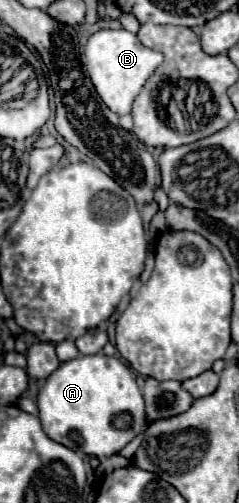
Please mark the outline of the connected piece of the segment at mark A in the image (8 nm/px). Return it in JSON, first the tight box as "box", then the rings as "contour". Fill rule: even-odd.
{"box":[37,355,145,459],"contour":[[[81,355],[61,363],[37,395],[43,431],[57,443],[93,455],[97,459],[119,453],[137,437],[145,421],[143,395],[131,369],[117,357]]]}

